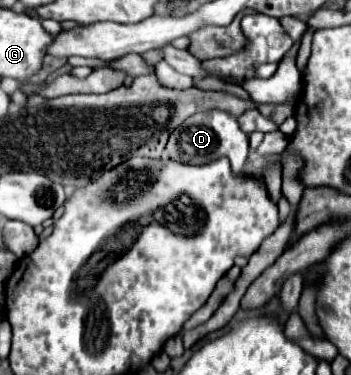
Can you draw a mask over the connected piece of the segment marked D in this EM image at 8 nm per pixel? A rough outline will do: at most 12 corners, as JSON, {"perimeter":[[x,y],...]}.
{"perimeter":[[218,109],[172,131],[168,157],[204,165],[228,157],[240,173],[248,133]]}

